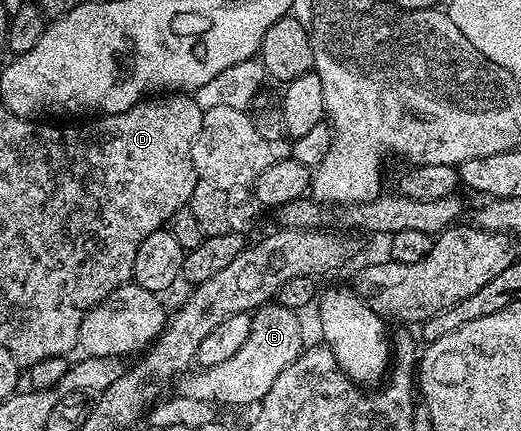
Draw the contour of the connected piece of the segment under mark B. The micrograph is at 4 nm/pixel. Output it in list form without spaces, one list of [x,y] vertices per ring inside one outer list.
[[[267,303],[262,308],[253,310],[250,318],[250,334],[244,339],[240,351],[236,351],[232,359],[211,369],[199,368],[198,373],[187,372],[177,382],[177,385],[179,384],[177,392],[192,399],[217,403],[219,406],[220,404],[257,406],[262,397],[268,393],[268,387],[272,387],[272,383],[276,381],[276,375],[280,375],[284,367],[288,367],[304,352],[302,325],[298,322],[298,317],[299,314],[295,310],[286,309],[277,303]]]

